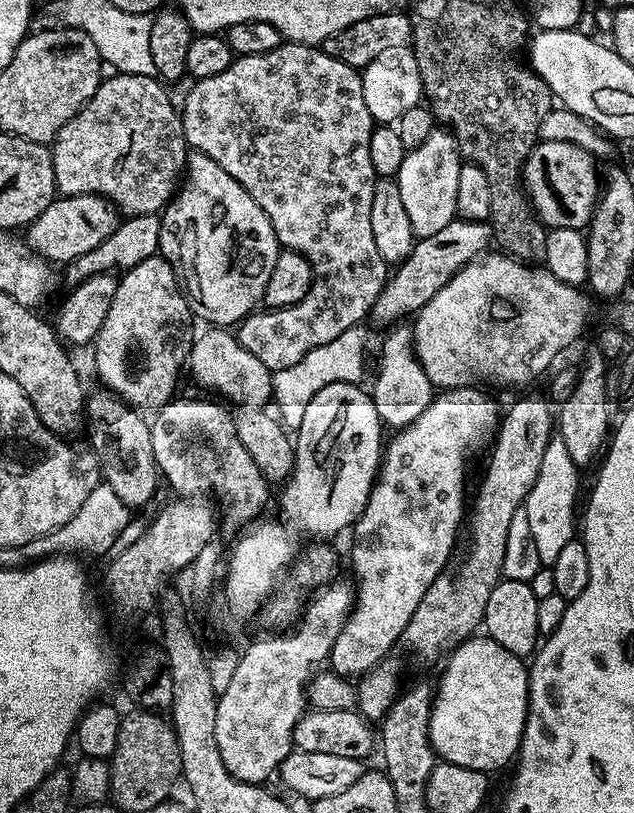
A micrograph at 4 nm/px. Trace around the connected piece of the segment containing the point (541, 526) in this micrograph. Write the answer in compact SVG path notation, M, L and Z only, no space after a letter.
M556 436L553 437L551 442L547 444L546 452L542 456L542 463L541 463L541 469L539 470L538 478L535 479L535 484L532 487L532 490L530 494L527 496L525 500L525 508L528 512L528 521L530 525L530 530L532 531L532 536L534 538L534 543L536 544L536 549L538 551L538 558L540 560L541 565L544 566L551 566L551 564L554 562L554 559L558 558L559 551L563 549L564 546L566 546L566 543L570 540L572 540L575 537L576 532L574 532L574 516L578 514L578 508L576 512L576 500L578 498L578 486L580 484L580 480L578 478L578 472L580 472L579 465L576 465L576 463L573 461L572 458L570 458L570 452L566 447L566 444L562 442L560 437Z

